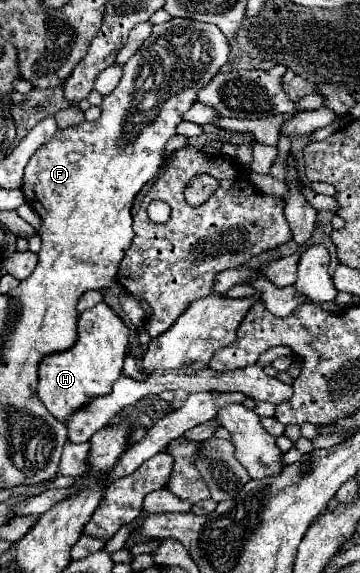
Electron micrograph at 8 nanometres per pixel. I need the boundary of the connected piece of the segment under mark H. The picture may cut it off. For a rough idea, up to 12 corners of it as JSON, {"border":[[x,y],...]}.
{"border":[[100,301],[74,347],[38,365],[38,395],[64,421],[108,395],[130,329]]}

